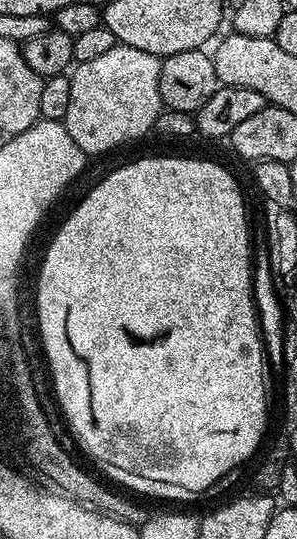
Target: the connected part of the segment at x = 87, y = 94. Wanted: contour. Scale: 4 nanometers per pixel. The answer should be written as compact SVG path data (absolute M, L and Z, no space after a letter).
M120 45L107 49L95 61L78 63L71 71L71 105L64 119L67 133L71 133L71 141L83 149L86 157L101 155L104 151L113 151L132 139L141 139L148 131L152 132L157 125L163 104L159 93L159 73L161 59L151 53L143 53L143 49L131 49Z

